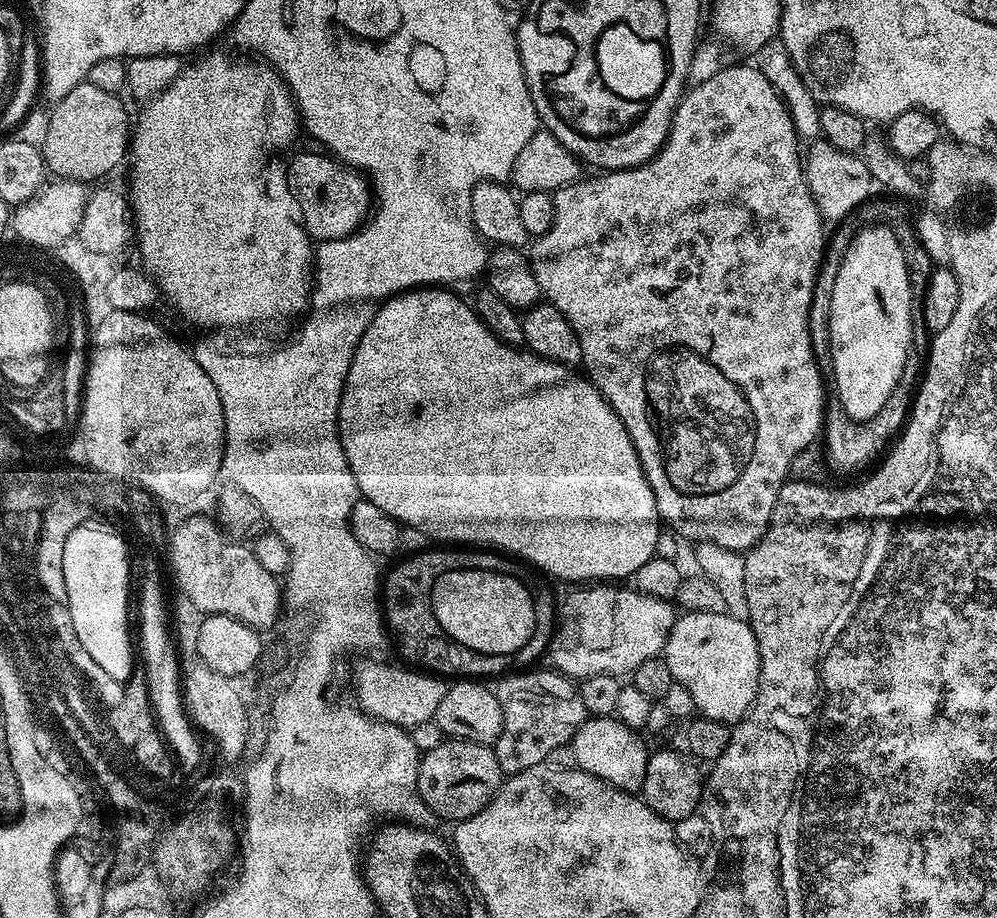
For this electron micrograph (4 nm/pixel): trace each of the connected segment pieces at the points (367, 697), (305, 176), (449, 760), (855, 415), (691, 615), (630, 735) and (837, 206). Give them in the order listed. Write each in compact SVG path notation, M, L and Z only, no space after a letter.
M364 658L352 672L352 684L356 687L355 703L365 716L396 724L405 730L418 726L418 722L435 720L438 705L441 704L446 691L445 681L441 677L425 674L408 666L395 668L392 664L368 659L372 658Z
M300 152L288 164L288 176L296 187L294 199L300 218L316 242L346 238L352 232L359 232L374 208L374 193L367 175L320 152Z
M445 738L434 750L423 753L418 770L418 791L437 817L459 822L478 814L493 800L502 783L495 751L489 745Z
M877 222L869 227L860 229L856 236L850 242L850 246L844 251L844 256L840 259L838 266L838 278L834 278L834 290L832 291L832 301L830 302L830 310L828 311L828 337L830 338L830 346L832 347L832 370L831 379L836 379L836 392L844 412L850 419L857 422L874 418L874 414L878 414L878 410L882 410L882 406L886 406L886 398L890 398L890 394L894 390L894 386L898 386L898 378L902 378L902 370L906 366L906 354L912 349L912 283L908 277L908 269L910 267L909 257L900 248L900 237L895 231L884 228L883 223Z
M684 612L677 615L676 625L672 627L668 640L664 643L662 659L666 666L670 666L673 681L690 690L690 698L694 698L697 713L705 720L735 726L747 717L756 703L760 685L760 655L758 642L752 633L752 625L747 620L739 620L729 616L727 612Z
M593 716L585 719L584 725L576 731L571 742L574 754L578 757L576 767L624 792L639 793L644 786L650 755L650 748L644 745L640 736L643 735L637 729L628 728L615 716Z
M823 138L817 141L806 148L804 177L821 217L828 222L839 222L873 195L874 181L867 162L857 153L838 150L838 146L830 146Z

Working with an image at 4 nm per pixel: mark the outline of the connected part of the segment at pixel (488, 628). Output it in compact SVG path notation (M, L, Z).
M452 568L435 582L432 608L441 630L470 650L490 655L513 655L526 646L536 629L534 602L529 585L505 573L472 568Z

